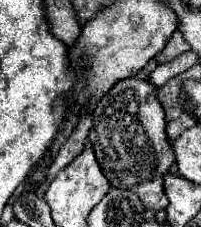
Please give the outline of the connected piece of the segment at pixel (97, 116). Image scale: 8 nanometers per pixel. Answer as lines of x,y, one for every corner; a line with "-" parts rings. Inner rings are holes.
137,75
121,79
101,97
93,113
89,143
111,187
137,191
147,209
159,211
167,207
163,175
171,169
175,155
167,139
167,121
157,99
157,87
149,79
139,79

